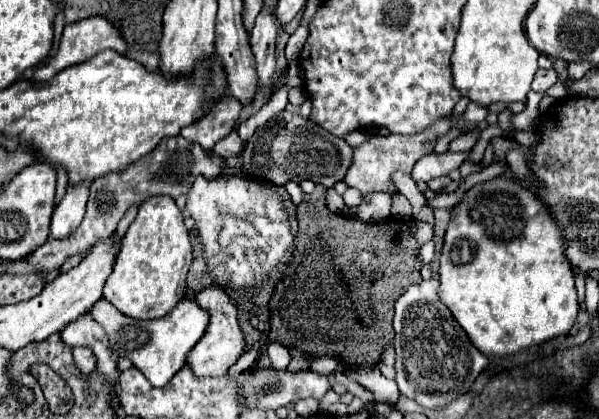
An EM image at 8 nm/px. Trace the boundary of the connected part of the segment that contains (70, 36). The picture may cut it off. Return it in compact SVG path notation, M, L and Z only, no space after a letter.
M90 16L90 18L86 18L86 20L68 24L68 26L64 28L64 32L62 32L62 38L60 38L60 44L58 44L56 56L48 62L48 66L38 68L32 80L40 80L40 82L42 82L42 80L50 80L50 78L56 76L60 70L64 70L64 68L68 68L68 66L72 66L72 64L78 64L78 62L86 62L86 60L90 60L92 56L96 56L98 52L102 52L102 50L106 50L106 48L124 54L124 52L128 50L128 44L126 44L124 36L120 34L120 30L118 30L110 20L106 20L104 16Z

